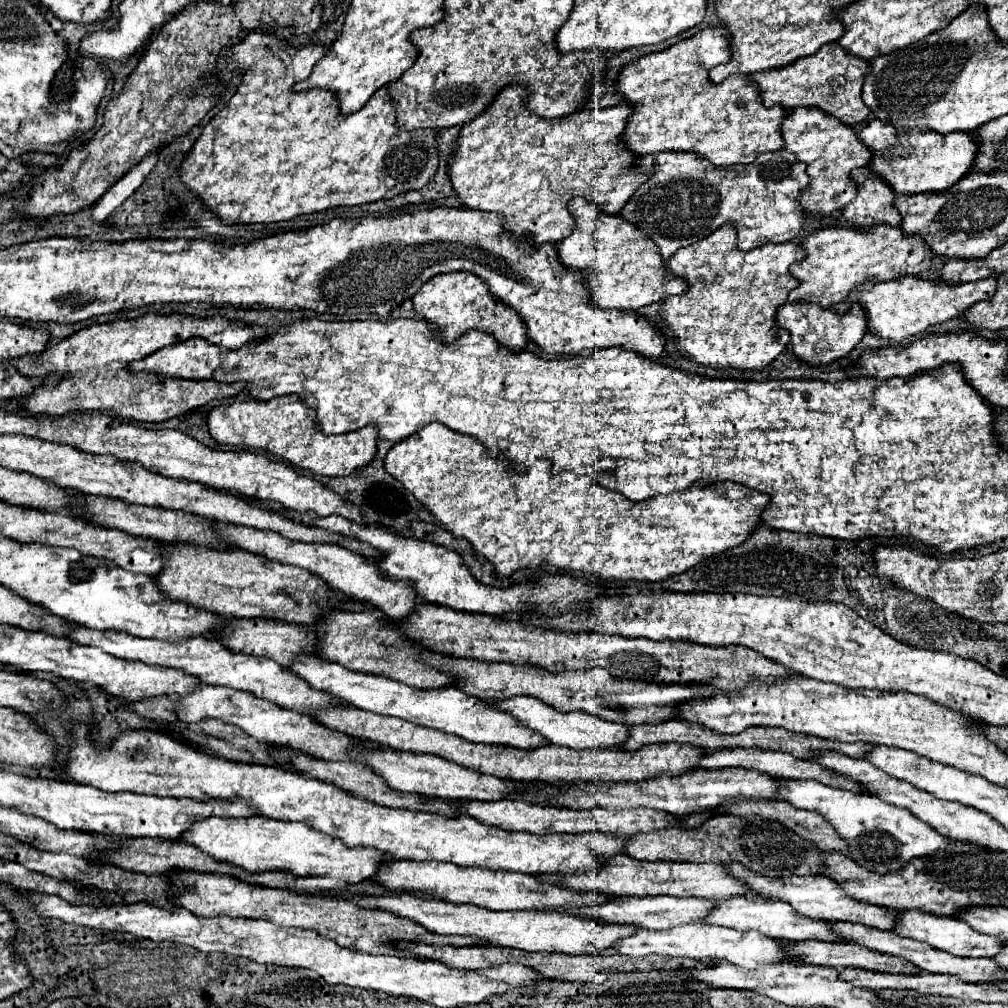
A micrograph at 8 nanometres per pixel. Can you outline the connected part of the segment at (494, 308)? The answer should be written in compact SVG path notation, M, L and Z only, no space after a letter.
M450 272L434 276L432 280L424 282L424 286L420 286L420 290L412 298L412 304L424 320L436 326L436 340L454 342L468 330L482 330L486 334L492 334L498 344L510 352L520 352L526 346L528 338L520 316L512 308L500 304L498 300L492 300L488 294L488 286L478 276L472 276L468 272Z

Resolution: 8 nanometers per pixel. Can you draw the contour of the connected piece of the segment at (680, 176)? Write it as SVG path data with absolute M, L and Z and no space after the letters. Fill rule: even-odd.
M788 150L766 152L752 164L740 164L740 168L712 168L712 164L706 160L688 156L686 152L656 152L652 156L636 158L632 168L638 172L650 172L650 178L634 192L634 196L628 200L628 208L622 208L618 216L650 236L664 260L668 260L678 248L700 242L726 222L734 224L736 228L738 248L748 252L760 244L792 240L800 232L802 220L806 218L806 212L798 206L796 200L800 190L808 186L806 168Z

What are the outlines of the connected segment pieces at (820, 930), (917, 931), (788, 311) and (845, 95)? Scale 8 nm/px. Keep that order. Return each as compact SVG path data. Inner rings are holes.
M732 896L728 900L714 900L714 908L708 912L708 916L702 920L704 924L716 924L726 928L736 928L740 932L758 930L770 938L778 940L842 940L840 936L834 936L830 932L830 922L824 920L812 920L802 914L798 914L790 904L780 900L750 900L746 896Z
M904 910L904 912L896 912L896 926L894 930L898 936L906 936L906 938L912 938L912 940L920 940L920 942L926 942L938 950L944 950L948 954L954 954L954 956L994 956L1002 944L1002 940L998 938L992 938L992 936L984 936L976 930L972 930L966 922L962 920L956 920L956 918L950 918L950 916L934 916L934 914L928 914L928 912L916 912L916 910Z
M806 302L804 304L784 304L776 314L776 324L778 324L778 328L786 328L790 332L790 348L792 348L796 360L806 366L826 366L838 358L848 356L850 350L854 350L856 344L864 336L864 312L860 312L860 308L856 308L856 304L844 316L836 316L830 308L820 308L818 304L806 304Z
M837 42L825 44L812 56L800 58L794 64L788 64L784 68L776 68L772 72L758 74L758 80L750 78L758 90L764 106L782 106L786 110L792 110L796 106L808 106L808 108L820 108L822 112L828 112L830 116L838 118L846 126L856 126L858 122L868 118L868 108L864 106L860 92L864 84L864 76L868 74L866 62L856 60L854 56L848 56L848 52L842 52Z

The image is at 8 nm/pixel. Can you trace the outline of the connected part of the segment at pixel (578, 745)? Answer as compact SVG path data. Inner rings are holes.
M514 696L514 698L506 698L506 700L488 700L486 704L490 708L496 708L500 712L510 714L514 720L518 720L526 728L542 734L552 744L568 746L574 750L612 748L612 746L622 744L626 740L626 732L628 732L628 728L624 724L616 724L616 722L596 718L596 716L588 716L586 712L558 712L556 708L544 704L542 700L530 698L530 696Z

